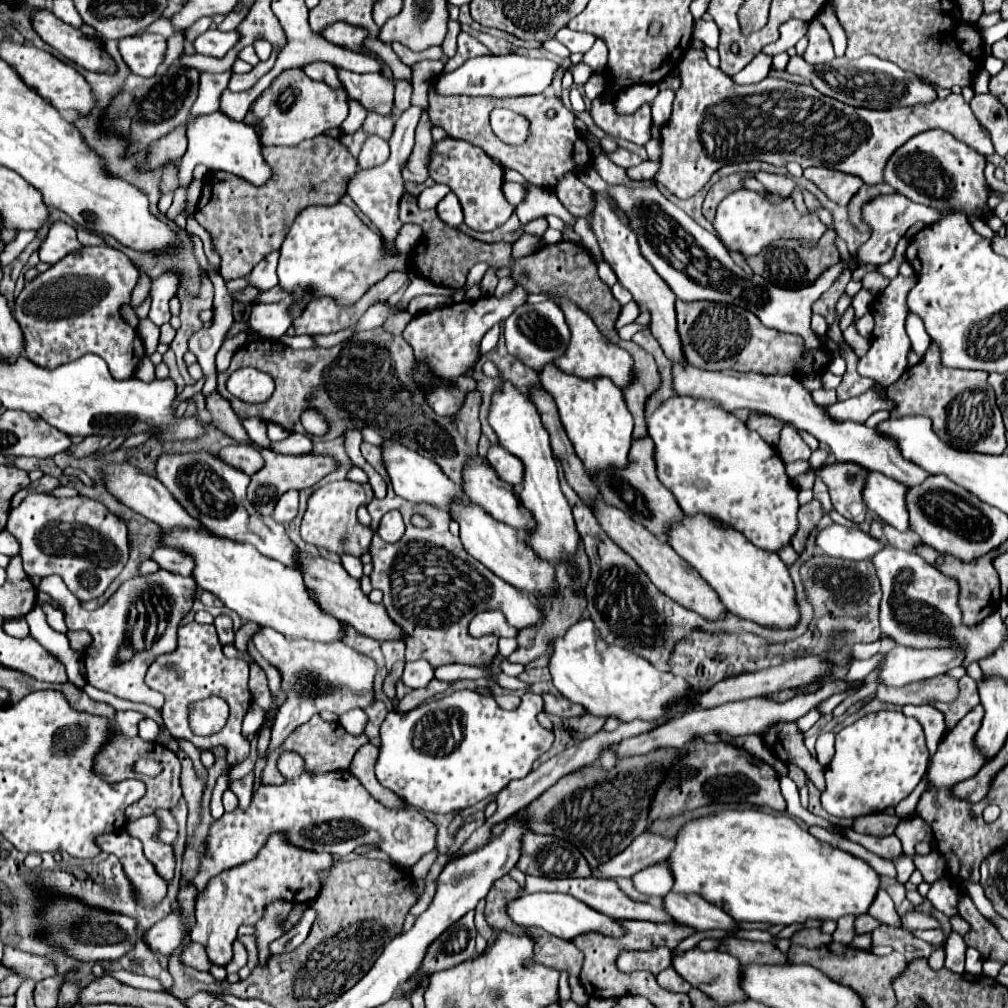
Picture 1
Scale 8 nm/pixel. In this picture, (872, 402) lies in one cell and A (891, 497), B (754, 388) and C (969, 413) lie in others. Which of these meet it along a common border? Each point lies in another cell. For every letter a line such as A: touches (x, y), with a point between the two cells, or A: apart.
A: apart
B: touches (840, 422)
C: touches (892, 402)

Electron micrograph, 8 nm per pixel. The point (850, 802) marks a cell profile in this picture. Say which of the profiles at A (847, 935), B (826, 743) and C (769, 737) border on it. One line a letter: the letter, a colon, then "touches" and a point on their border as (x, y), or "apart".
A: apart
B: touches (834, 752)
C: touches (824, 779)

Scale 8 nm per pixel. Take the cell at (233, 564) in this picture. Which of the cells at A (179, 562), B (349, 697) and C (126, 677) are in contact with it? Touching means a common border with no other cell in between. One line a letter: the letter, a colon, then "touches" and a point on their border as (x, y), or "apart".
A: touches (184, 553)
B: touches (298, 638)
C: touches (195, 581)

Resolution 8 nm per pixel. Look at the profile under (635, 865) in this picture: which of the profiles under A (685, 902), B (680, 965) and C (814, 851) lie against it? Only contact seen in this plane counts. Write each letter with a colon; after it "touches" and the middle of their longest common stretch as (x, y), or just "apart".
A: apart
B: apart
C: touches (672, 848)

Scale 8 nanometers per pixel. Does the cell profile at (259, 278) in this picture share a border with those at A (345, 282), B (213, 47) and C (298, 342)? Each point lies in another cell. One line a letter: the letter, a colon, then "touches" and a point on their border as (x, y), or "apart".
A: touches (277, 267)
B: apart
C: apart

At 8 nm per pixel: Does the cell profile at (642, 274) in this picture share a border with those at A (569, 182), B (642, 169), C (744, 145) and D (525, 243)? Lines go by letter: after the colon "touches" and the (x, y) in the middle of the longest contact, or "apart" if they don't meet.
A: touches (593, 205)
B: apart
C: apart
D: apart

